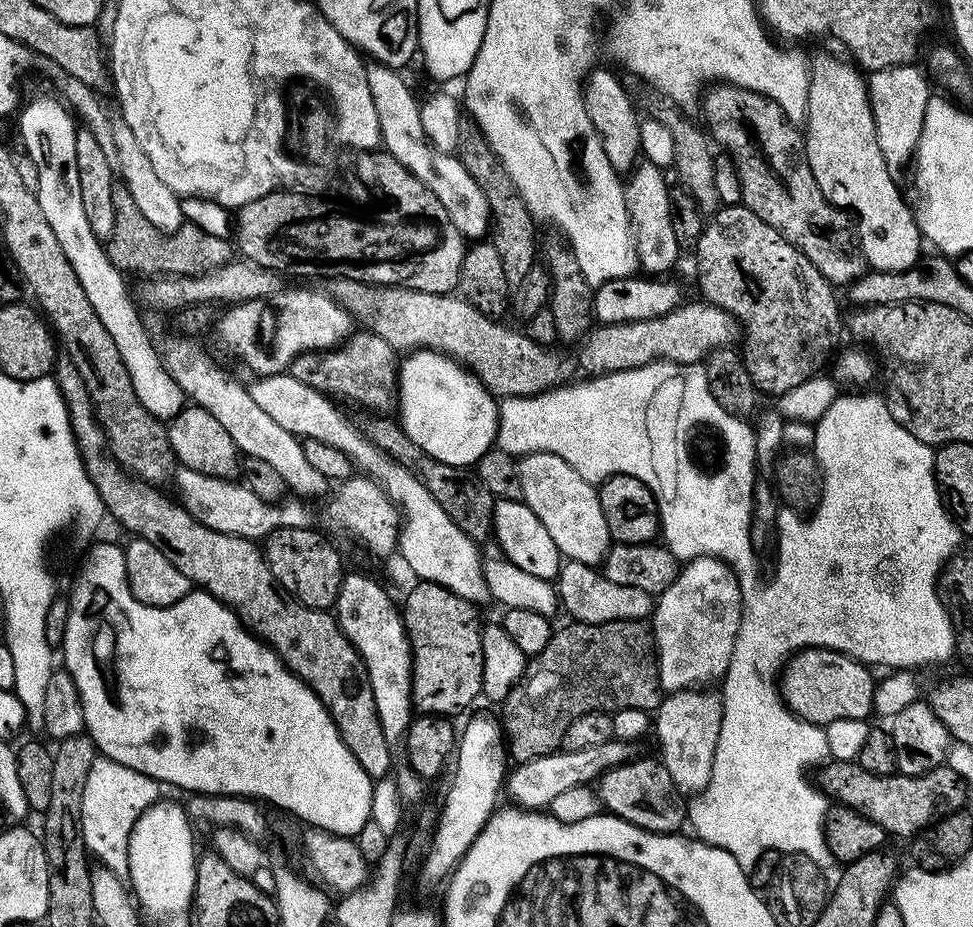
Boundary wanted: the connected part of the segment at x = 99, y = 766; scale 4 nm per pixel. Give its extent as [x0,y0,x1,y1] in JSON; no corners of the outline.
[80,758,162,878]

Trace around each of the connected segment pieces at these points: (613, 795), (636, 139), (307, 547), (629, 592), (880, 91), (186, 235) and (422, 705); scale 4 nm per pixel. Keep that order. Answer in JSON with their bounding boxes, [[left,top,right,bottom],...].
[[598,758,686,834],[582,68,642,174],[264,527,344,611],[556,560,654,624],[867,64,930,170],[106,183,234,274],[402,580,482,717]]

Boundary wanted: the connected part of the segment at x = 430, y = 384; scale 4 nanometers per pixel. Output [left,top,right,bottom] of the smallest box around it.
[398,350,498,468]

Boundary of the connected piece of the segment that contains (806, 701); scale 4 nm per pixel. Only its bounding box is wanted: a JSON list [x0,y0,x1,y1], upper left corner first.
[778,648,877,726]

